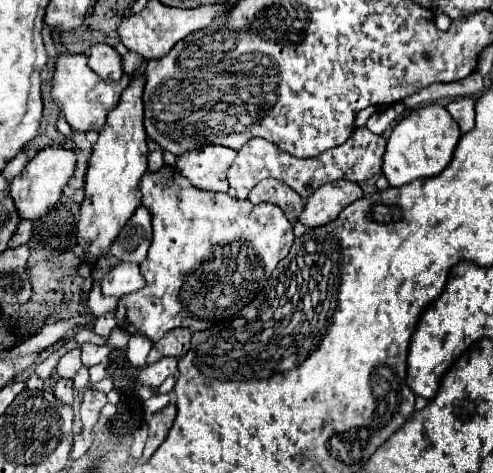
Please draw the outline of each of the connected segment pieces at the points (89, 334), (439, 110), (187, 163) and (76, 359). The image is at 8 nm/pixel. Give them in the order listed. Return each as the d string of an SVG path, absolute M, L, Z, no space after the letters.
M80 329L76 335L74 335L74 339L78 341L78 343L98 343L98 345L104 345L106 343L106 337L98 337L94 331L90 331L90 329Z
M428 105L422 107L408 117L404 117L394 129L388 139L384 151L382 171L392 187L402 187L414 179L434 177L438 175L452 159L456 143L460 139L460 127L450 117L450 113L442 105Z
M202 145L190 153L178 157L176 169L186 177L196 189L226 193L226 169L236 157L236 151L222 145Z
M72 349L72 351L68 351L60 361L58 361L58 365L56 365L56 369L58 369L58 375L60 377L66 377L66 379L72 379L74 375L76 375L76 371L80 369L80 349Z

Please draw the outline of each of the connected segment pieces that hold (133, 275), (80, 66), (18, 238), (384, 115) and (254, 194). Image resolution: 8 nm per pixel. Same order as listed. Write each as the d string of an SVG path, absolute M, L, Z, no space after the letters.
M118 263L110 273L104 275L102 279L102 293L104 295L128 295L146 285L140 267L136 263Z
M62 53L56 63L54 73L54 87L52 87L52 99L66 117L66 121L72 125L74 131L100 131L106 123L108 113L118 105L122 91L128 87L130 77L124 75L118 83L104 81L92 69L88 69L88 57L86 55L70 55Z
M22 221L20 225L18 225L18 229L16 229L16 233L12 235L12 241L10 241L10 249L16 249L18 245L22 245L22 243L28 243L28 239L30 239L30 235L32 235L32 227L34 227L34 223L30 223L30 221Z
M397 102L396 105L388 107L386 111L374 113L374 115L368 119L366 127L368 127L372 133L378 133L378 135L380 135L380 133L384 133L384 129L386 129L398 115L402 115L402 111L406 111L404 103Z
M264 179L264 181L260 181L250 191L248 199L252 203L268 201L268 203L278 205L284 211L284 215L288 217L288 221L292 221L292 223L298 219L298 215L304 209L304 199L294 189L290 189L288 185L284 185L284 183L276 181L276 179Z

